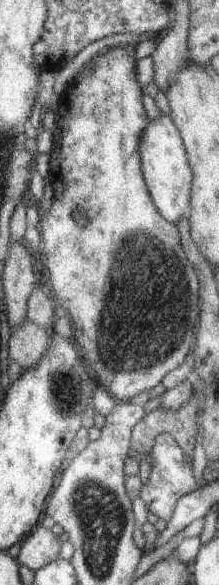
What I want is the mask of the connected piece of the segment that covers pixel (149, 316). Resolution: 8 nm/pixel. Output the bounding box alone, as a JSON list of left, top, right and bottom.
[39,45,201,402]

